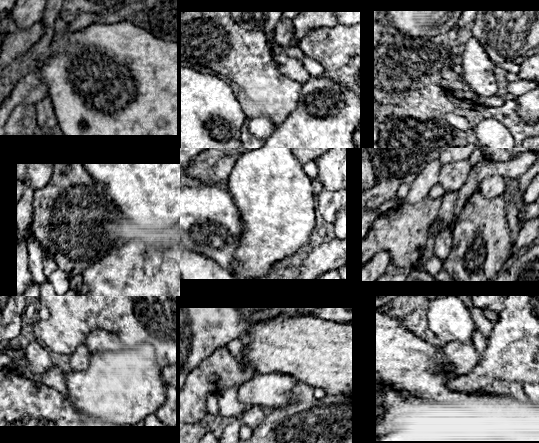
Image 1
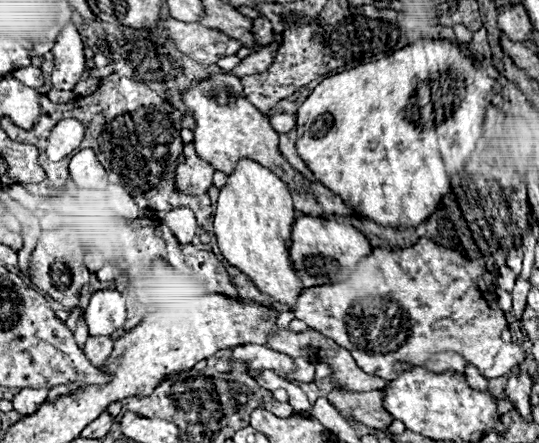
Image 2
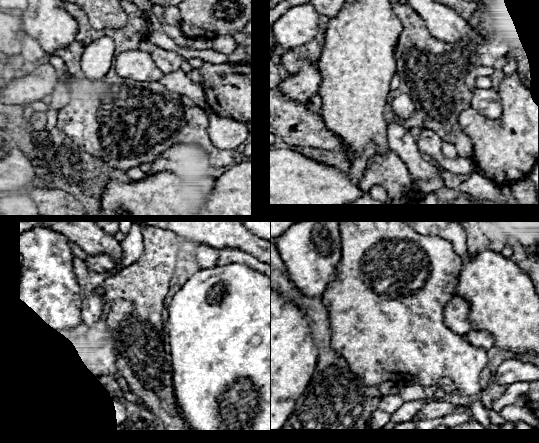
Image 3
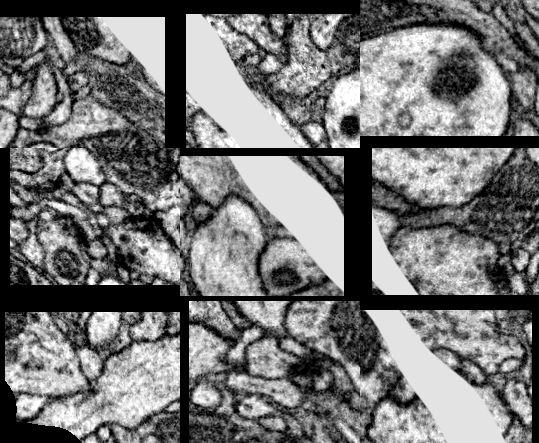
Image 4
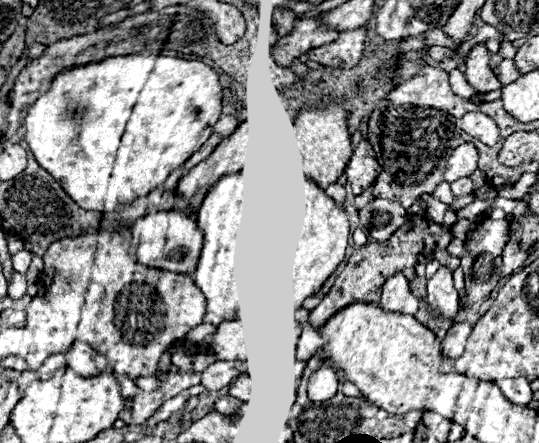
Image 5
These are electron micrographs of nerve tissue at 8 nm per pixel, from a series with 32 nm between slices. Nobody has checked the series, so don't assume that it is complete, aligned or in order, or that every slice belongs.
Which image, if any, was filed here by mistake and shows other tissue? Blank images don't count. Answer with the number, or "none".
none

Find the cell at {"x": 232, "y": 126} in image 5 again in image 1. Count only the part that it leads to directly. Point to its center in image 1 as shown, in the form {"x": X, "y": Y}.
{"x": 262, "y": 127}

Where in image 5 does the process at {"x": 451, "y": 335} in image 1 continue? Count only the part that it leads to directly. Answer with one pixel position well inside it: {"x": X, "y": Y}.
{"x": 441, "y": 292}

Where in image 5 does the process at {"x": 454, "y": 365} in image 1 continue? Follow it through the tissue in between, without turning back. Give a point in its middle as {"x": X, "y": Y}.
{"x": 453, "y": 343}

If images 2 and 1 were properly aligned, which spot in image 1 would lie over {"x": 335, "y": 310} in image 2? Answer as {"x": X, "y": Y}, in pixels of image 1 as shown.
{"x": 200, "y": 321}

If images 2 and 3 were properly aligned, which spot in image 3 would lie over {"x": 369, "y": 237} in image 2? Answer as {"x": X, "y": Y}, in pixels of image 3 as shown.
{"x": 311, "y": 296}

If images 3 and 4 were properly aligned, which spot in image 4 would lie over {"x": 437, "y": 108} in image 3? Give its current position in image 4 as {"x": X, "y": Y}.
{"x": 219, "y": 427}

